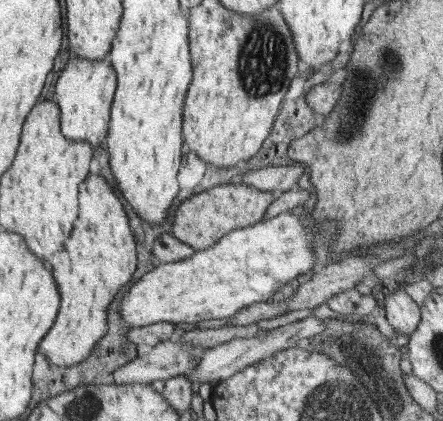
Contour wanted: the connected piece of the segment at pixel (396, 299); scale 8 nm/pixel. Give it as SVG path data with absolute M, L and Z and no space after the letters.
M396 290L388 294L384 300L382 310L385 311L386 319L393 325L397 333L410 335L417 330L422 319L420 305L410 299L402 290Z

